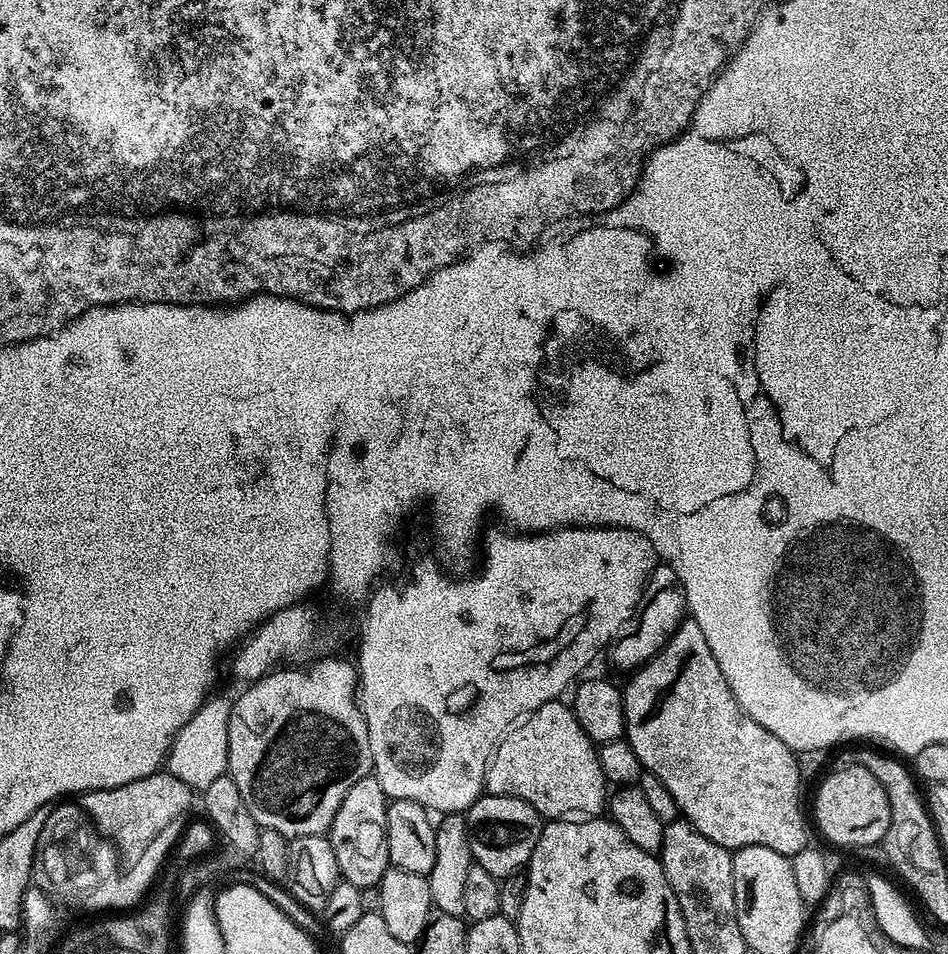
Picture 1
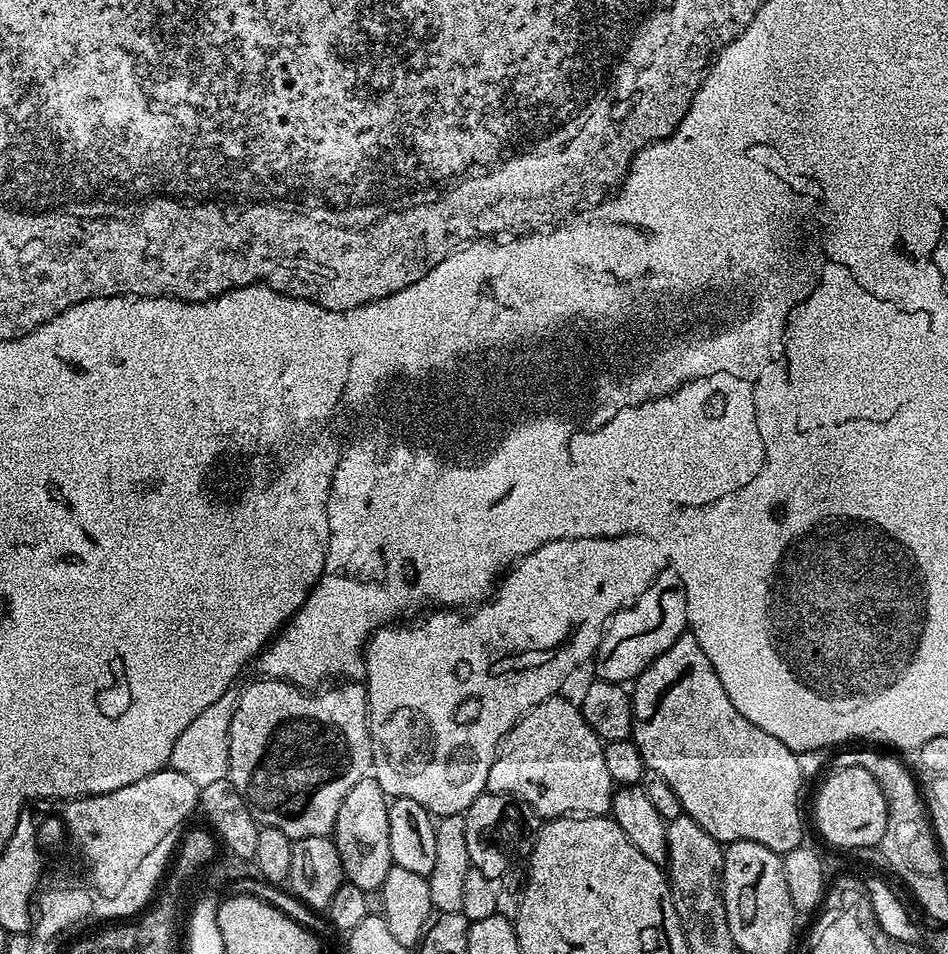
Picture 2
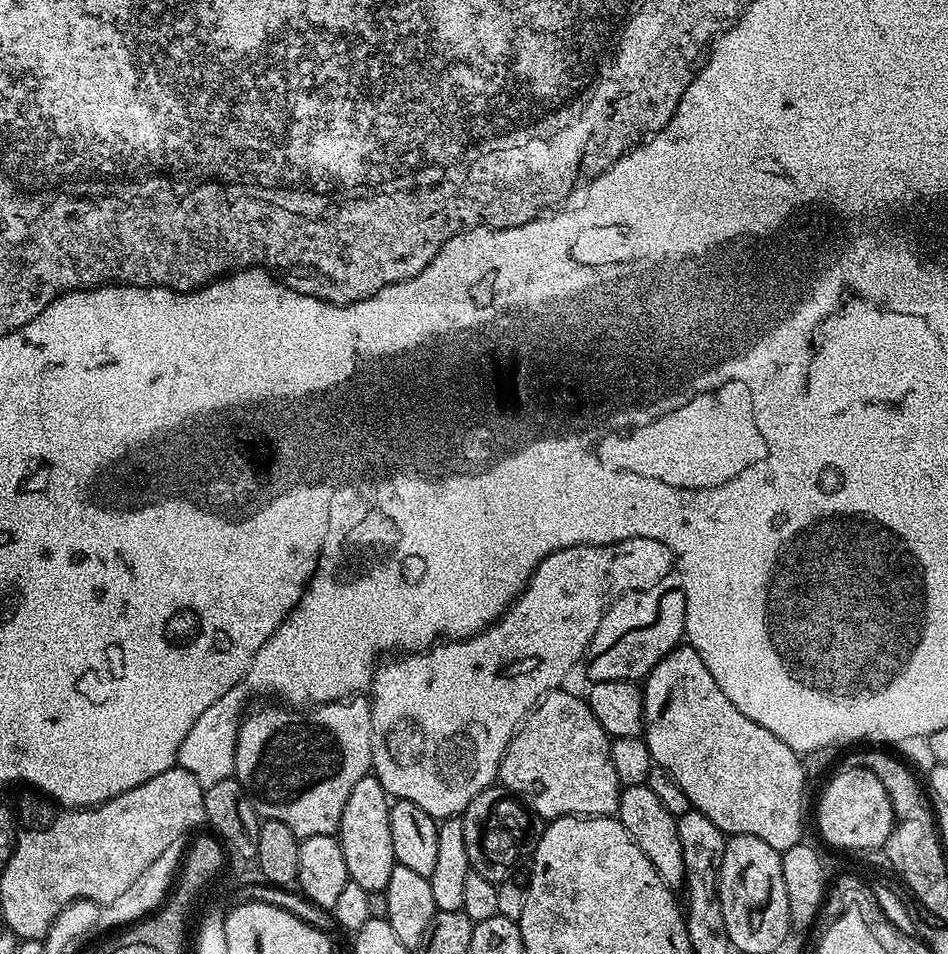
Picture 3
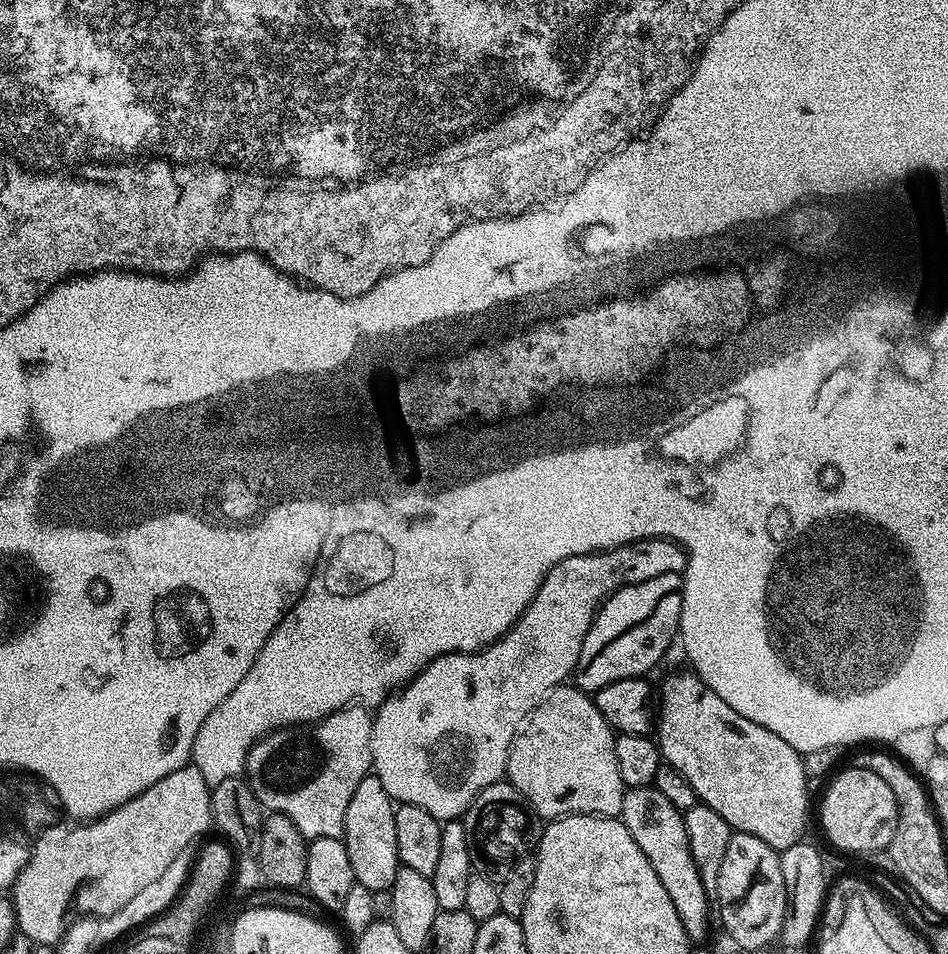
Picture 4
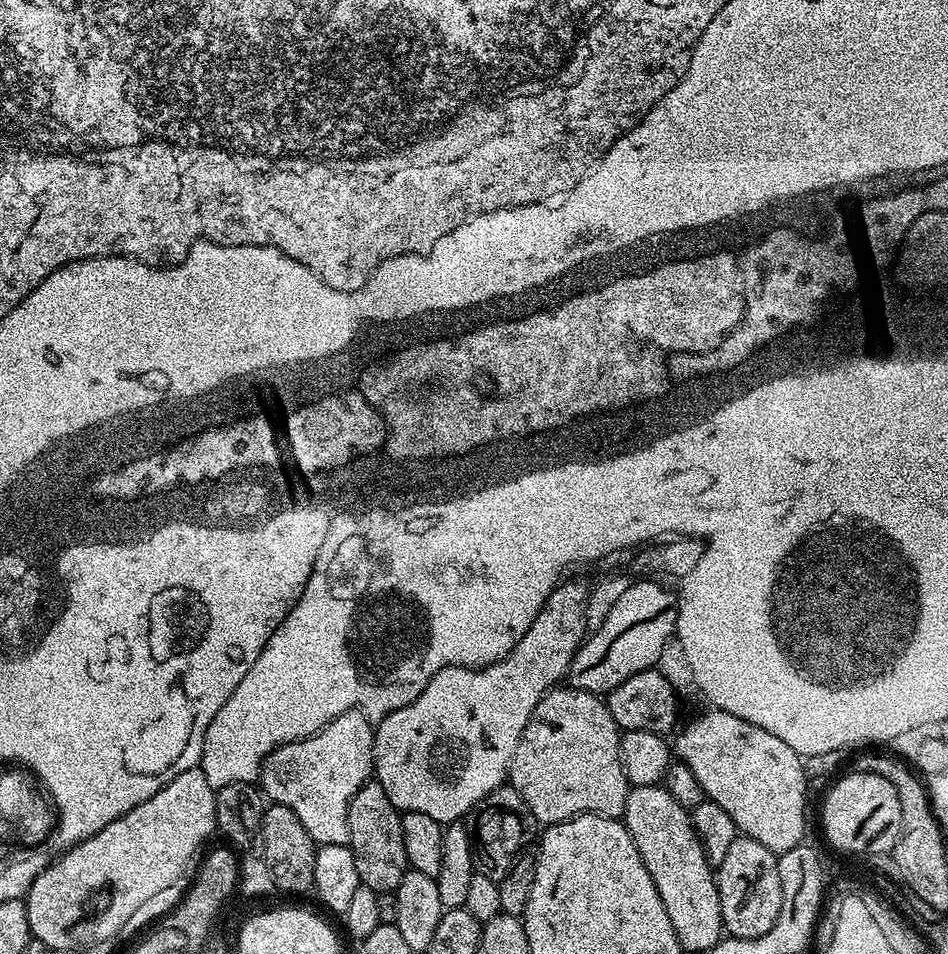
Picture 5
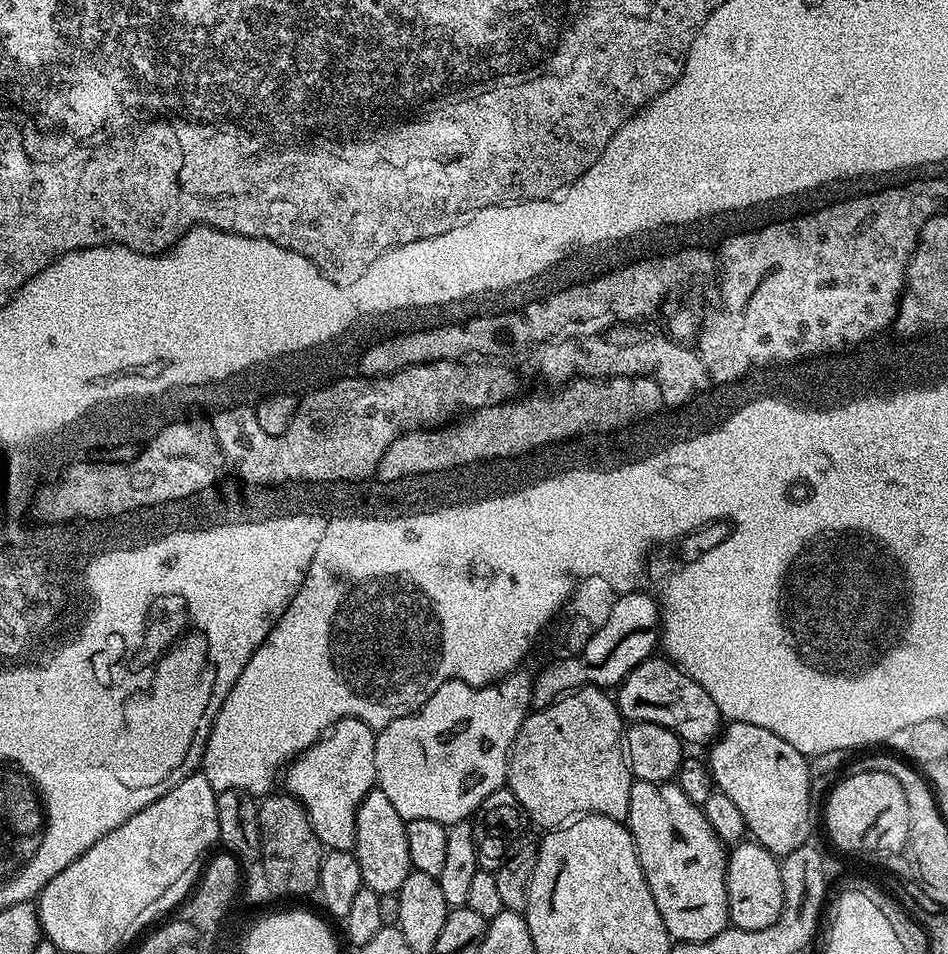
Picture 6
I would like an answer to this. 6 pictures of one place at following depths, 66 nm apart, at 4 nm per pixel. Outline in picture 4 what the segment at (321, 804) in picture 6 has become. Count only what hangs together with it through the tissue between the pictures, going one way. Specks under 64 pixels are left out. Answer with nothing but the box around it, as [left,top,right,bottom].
[246,706,372,841]

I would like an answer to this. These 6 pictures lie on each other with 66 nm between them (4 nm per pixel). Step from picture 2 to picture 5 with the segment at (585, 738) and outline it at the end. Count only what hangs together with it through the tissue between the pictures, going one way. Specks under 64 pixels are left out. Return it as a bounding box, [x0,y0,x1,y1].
[508,686,630,826]

